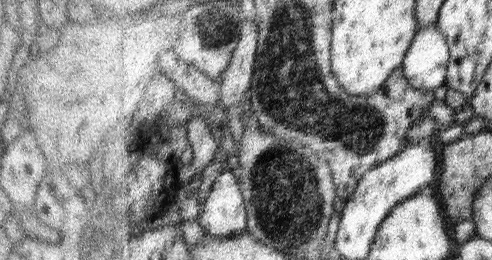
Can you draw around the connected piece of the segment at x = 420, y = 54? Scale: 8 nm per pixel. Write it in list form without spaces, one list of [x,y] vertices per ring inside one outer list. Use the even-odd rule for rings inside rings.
[[[438,21],[416,34],[402,68],[416,89],[434,91],[446,85],[450,63],[450,46]]]

